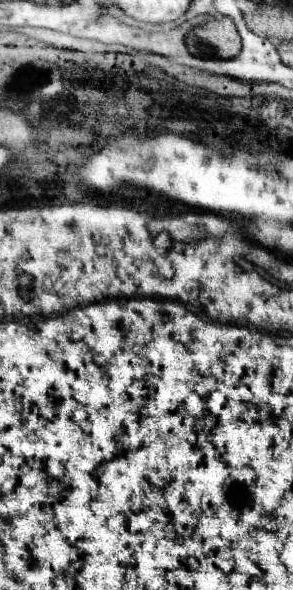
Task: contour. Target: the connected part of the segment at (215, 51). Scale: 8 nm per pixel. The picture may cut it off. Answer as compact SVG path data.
M219 17L195 27L189 31L185 43L189 53L207 59L231 59L237 57L241 49L241 37L229 17Z

